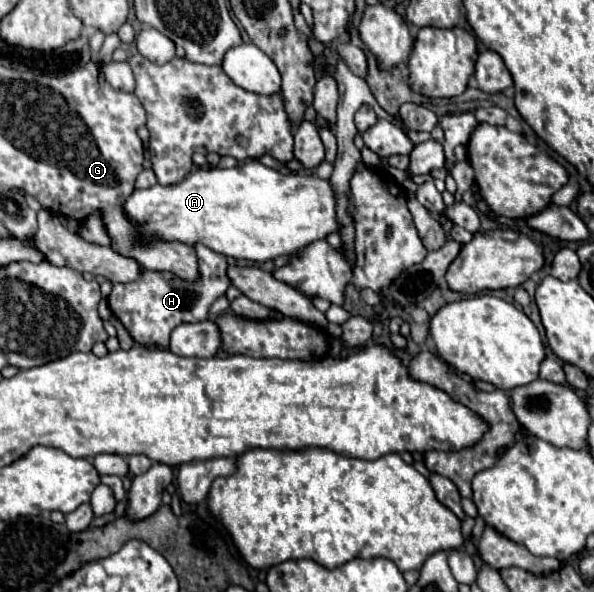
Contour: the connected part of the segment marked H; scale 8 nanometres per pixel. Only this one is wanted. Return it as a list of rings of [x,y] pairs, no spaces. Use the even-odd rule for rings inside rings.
[[[194,245],[198,257],[200,279],[182,281],[174,279],[174,273],[158,273],[142,269],[138,279],[130,283],[114,283],[112,293],[108,297],[110,311],[122,321],[132,339],[140,345],[156,345],[160,349],[168,347],[170,331],[180,323],[198,323],[208,315],[210,305],[226,293],[230,287],[230,279],[226,277],[226,257],[206,249],[204,245]]]

